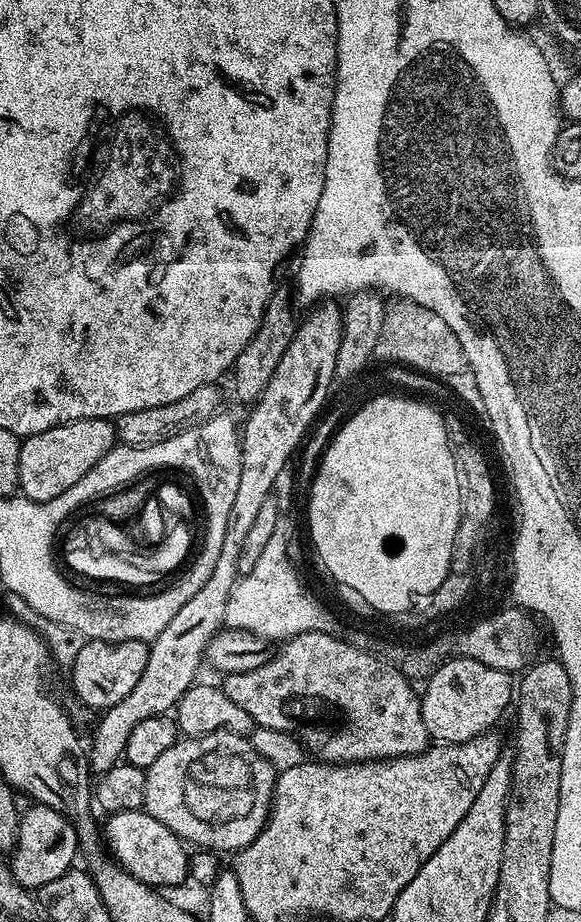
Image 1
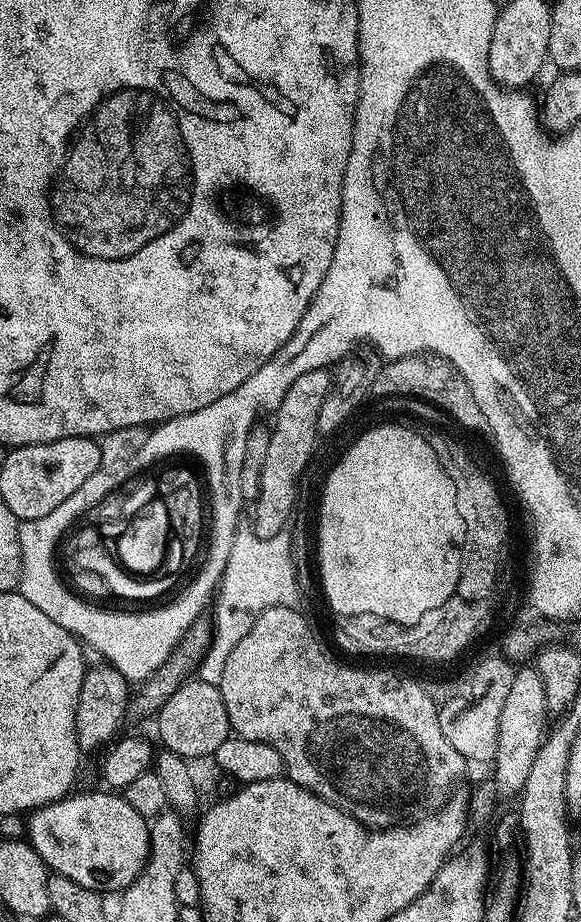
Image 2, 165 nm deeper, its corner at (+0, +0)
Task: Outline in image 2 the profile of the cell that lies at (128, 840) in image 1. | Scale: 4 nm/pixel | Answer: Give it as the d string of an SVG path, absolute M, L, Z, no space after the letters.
M99 790L100 792L80 792L69 794L63 800L56 800L52 804L47 804L45 808L37 808L27 817L28 833L27 839L30 841L32 849L36 851L42 858L42 862L48 868L49 873L57 876L65 876L70 878L70 882L78 882L78 886L86 886L90 890L101 894L109 894L108 892L123 893L132 883L139 878L142 870L148 861L148 851L150 850L150 834L148 833L150 824L145 816L138 814L138 810L134 810L134 806L130 806L130 802L124 800L123 795L117 794L112 790Z

